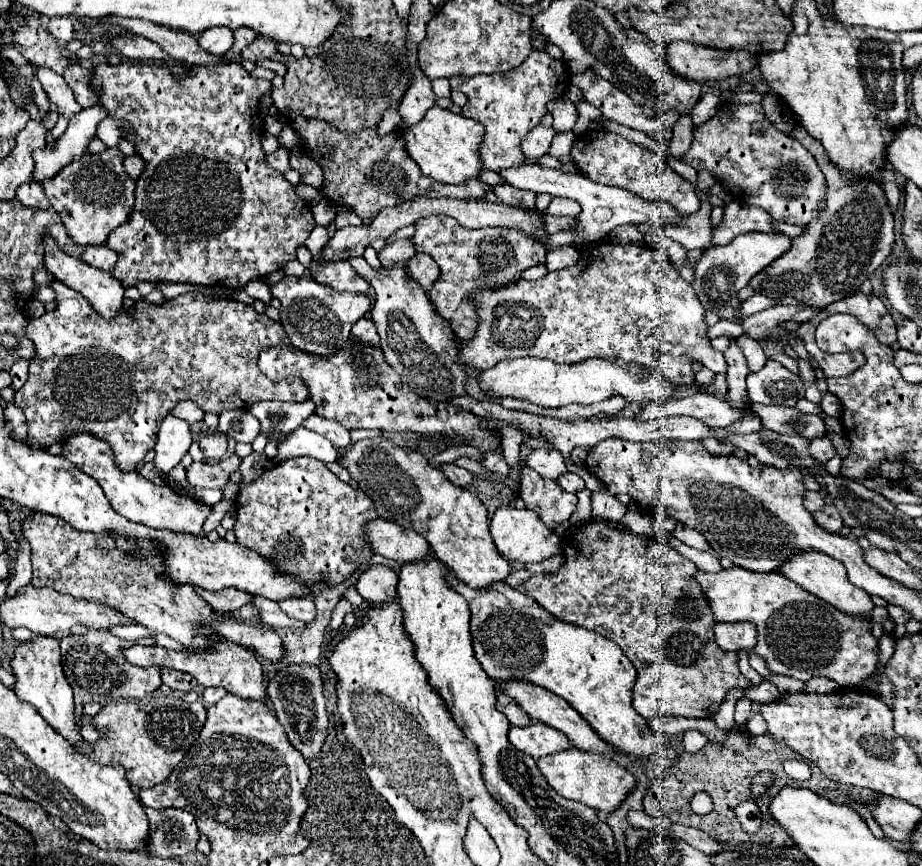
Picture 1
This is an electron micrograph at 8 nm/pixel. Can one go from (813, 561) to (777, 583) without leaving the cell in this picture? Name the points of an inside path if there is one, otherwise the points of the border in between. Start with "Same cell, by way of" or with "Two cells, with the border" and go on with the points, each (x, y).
Two cells, with the border (779, 570), (782, 575), (800, 585), (808, 593), (816, 595), (816, 597), (837, 607), (840, 611), (848, 613), (848, 615), (872, 616)

